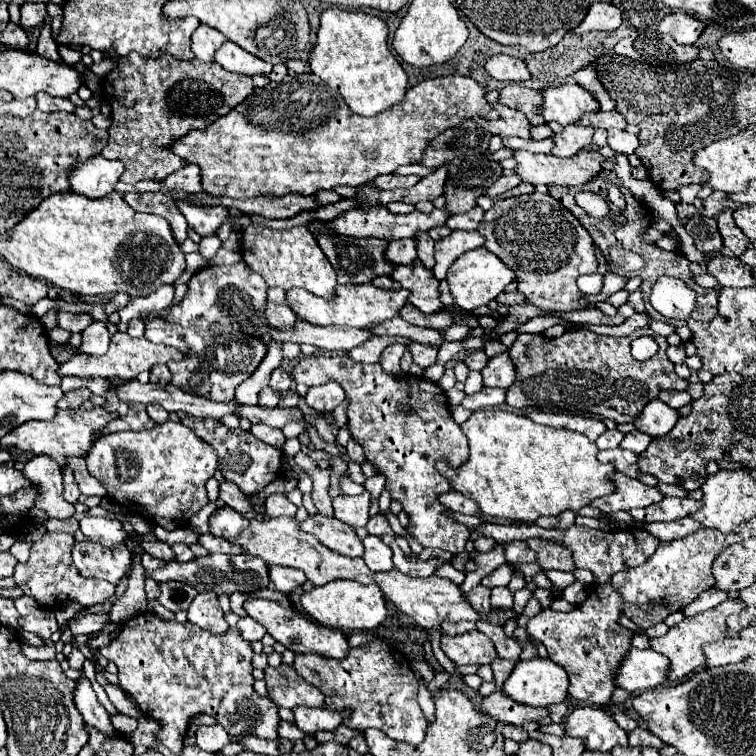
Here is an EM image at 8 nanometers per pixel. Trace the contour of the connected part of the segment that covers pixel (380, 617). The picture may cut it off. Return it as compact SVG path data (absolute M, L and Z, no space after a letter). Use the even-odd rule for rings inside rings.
M332 581L332 583L326 583L322 587L314 587L310 593L302 593L300 605L320 625L330 627L330 629L338 629L338 631L348 633L348 635L358 633L358 631L360 633L374 631L388 617L386 599L384 599L380 587L362 585L356 581Z

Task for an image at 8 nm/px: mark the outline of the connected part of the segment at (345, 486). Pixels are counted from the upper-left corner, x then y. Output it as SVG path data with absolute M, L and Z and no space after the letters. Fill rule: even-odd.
M342 477L340 479L340 487L345 495L360 495L364 492L364 486L354 483L348 477Z

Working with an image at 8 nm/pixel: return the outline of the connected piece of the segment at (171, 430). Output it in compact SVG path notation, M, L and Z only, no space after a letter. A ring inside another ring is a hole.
M174 421L150 431L108 433L92 445L86 463L114 501L142 507L142 515L164 529L184 527L208 503L206 481L218 471L216 449L190 427Z

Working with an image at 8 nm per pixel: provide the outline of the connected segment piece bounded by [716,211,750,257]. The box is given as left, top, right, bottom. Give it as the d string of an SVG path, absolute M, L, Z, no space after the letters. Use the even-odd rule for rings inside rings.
M722 211L720 215L716 215L716 219L718 219L720 235L724 239L724 247L720 253L728 257L740 257L742 251L750 245L750 239L736 227L732 219L732 211Z

